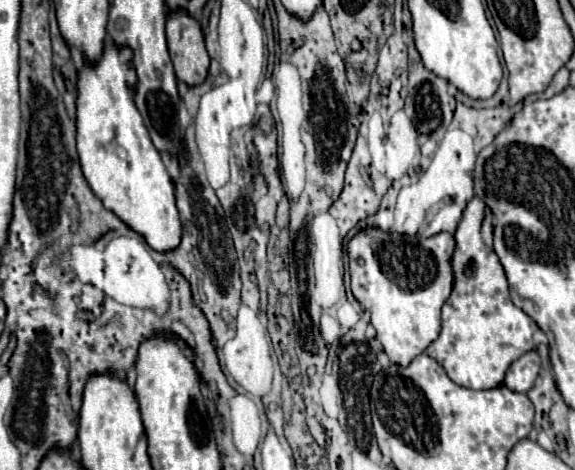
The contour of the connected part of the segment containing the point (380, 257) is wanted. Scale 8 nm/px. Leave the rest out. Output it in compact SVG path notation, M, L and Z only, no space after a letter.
M363 229L349 241L351 291L371 315L377 341L383 345L391 363L401 367L423 353L441 331L441 305L453 287L451 255L455 249L453 233L437 233L429 239L411 237L409 243L395 245L381 229Z

